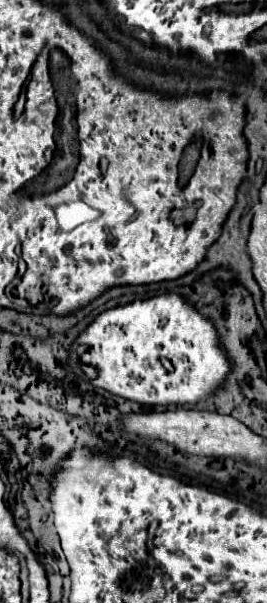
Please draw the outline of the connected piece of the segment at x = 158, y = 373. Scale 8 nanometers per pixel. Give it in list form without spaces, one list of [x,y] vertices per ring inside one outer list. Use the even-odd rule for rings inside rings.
[[[177,294],[155,296],[149,300],[131,302],[131,304],[107,310],[105,314],[101,314],[95,320],[95,324],[91,324],[81,334],[79,340],[81,340],[81,344],[91,346],[91,350],[81,356],[81,362],[91,364],[99,370],[99,376],[95,380],[91,380],[91,384],[97,384],[97,388],[103,388],[111,394],[143,394],[143,402],[193,404],[205,396],[209,396],[213,390],[217,390],[225,382],[225,378],[231,370],[231,362],[227,360],[225,352],[217,344],[215,326]],[[161,358],[171,360],[173,372],[167,372],[161,366]]]

